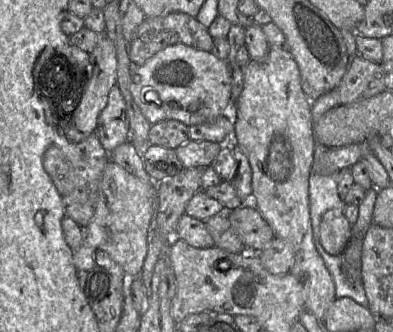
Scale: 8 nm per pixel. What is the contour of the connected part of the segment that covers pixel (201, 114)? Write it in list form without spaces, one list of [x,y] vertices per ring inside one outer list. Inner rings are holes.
[[[185,44],[168,46],[141,66],[133,64],[131,93],[151,125],[171,119],[188,127],[211,122],[230,112],[231,89],[227,62]]]

